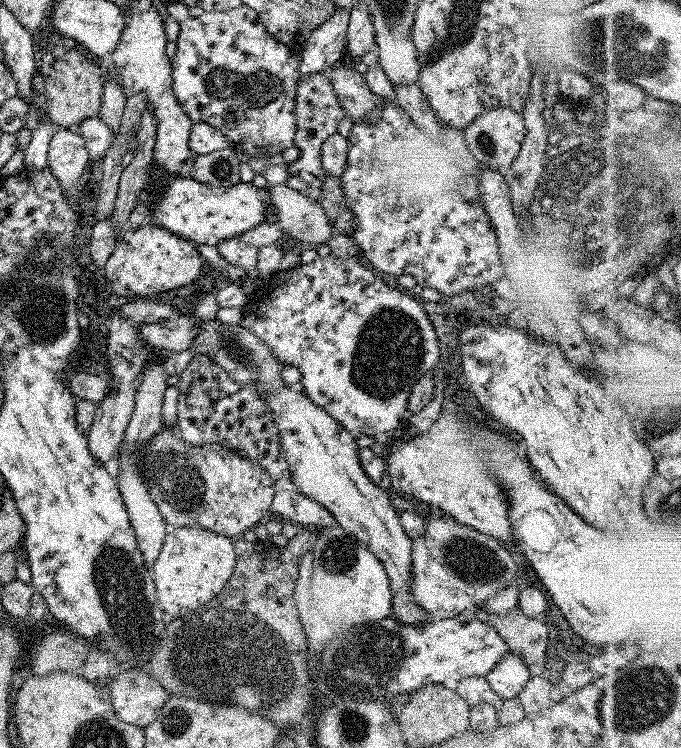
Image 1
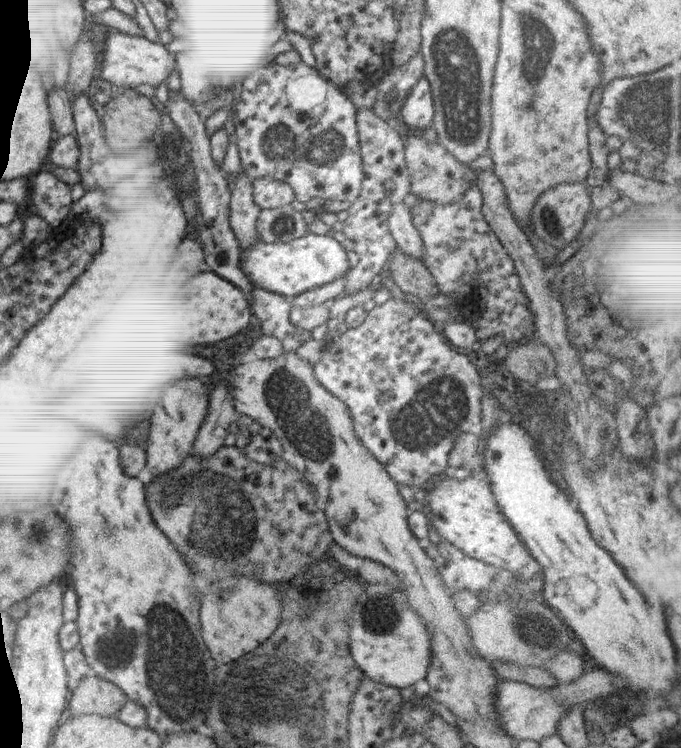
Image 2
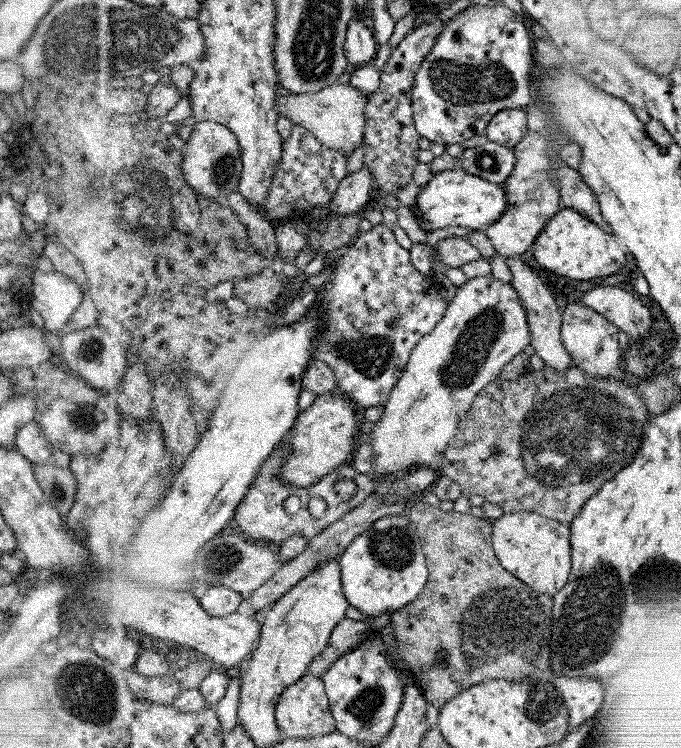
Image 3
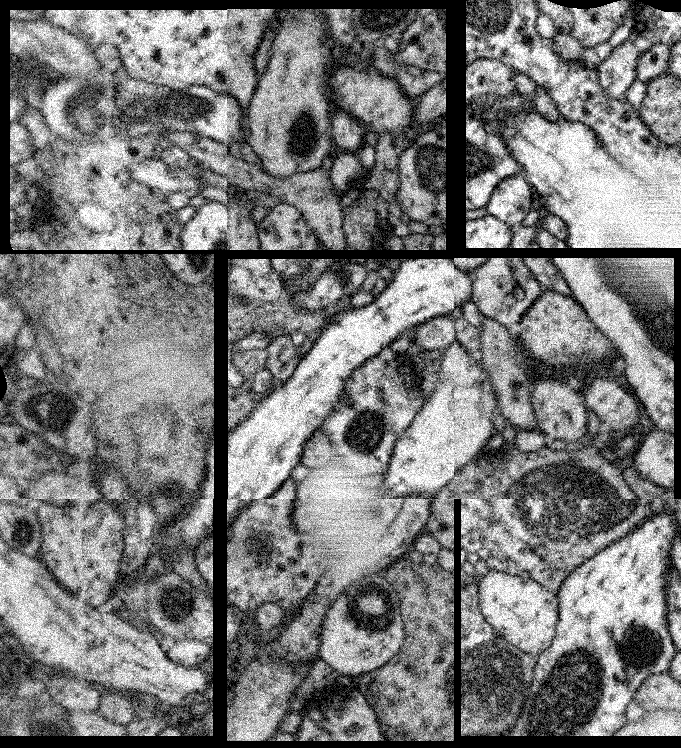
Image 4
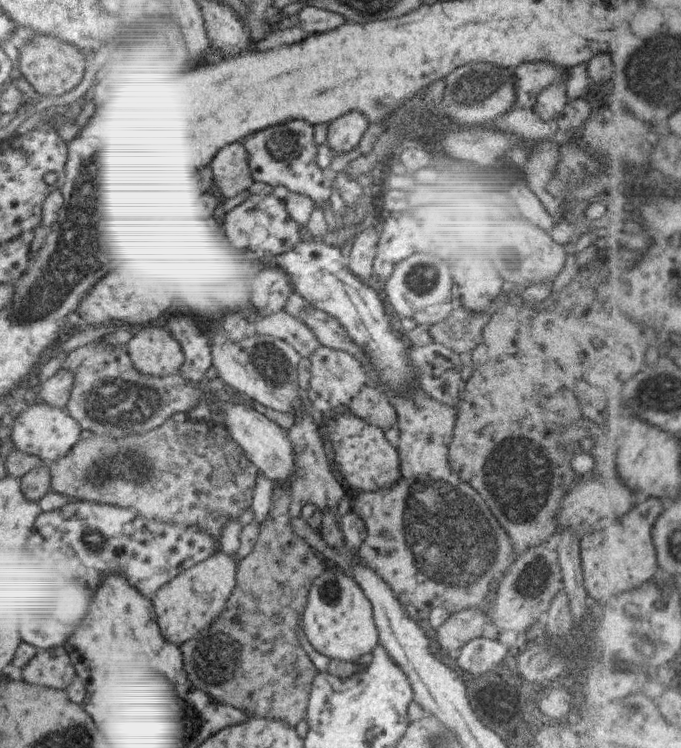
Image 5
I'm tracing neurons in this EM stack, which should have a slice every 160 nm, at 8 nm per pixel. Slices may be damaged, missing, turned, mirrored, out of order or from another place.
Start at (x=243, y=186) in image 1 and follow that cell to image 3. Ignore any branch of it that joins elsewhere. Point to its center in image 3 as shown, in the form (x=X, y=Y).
(x=453, y=198)

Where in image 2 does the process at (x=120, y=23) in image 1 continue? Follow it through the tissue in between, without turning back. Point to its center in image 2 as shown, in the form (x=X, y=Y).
(x=128, y=61)

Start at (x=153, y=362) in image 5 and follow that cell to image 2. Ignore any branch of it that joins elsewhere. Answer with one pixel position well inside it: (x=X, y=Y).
(x=182, y=405)

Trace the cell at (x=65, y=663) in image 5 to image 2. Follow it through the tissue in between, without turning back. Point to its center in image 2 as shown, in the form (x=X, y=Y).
(x=92, y=695)

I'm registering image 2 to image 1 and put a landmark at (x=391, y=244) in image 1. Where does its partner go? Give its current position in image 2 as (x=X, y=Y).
(x=449, y=304)

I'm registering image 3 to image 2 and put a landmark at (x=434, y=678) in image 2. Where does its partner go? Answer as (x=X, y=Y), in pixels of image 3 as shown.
(x=337, y=610)

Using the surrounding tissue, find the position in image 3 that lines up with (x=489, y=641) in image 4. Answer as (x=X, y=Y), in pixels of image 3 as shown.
(x=504, y=580)

